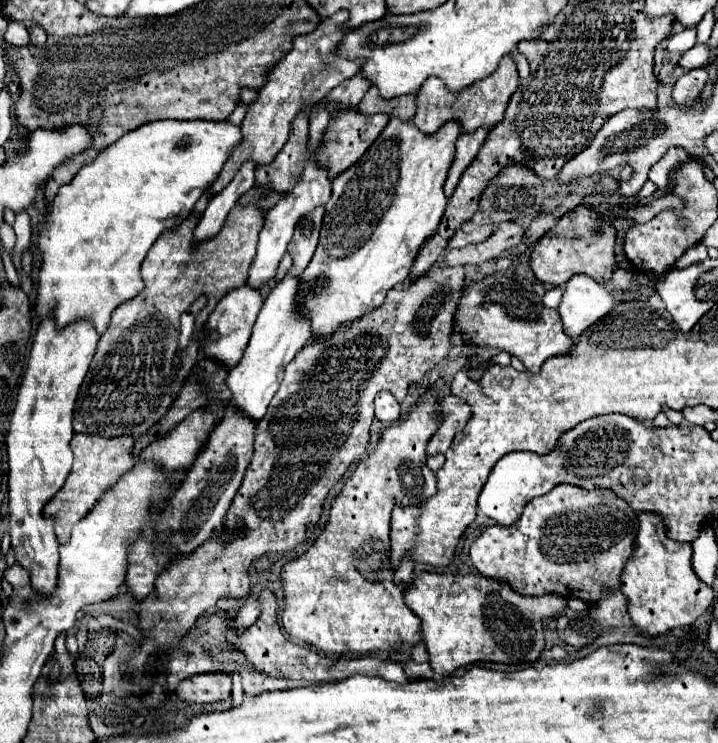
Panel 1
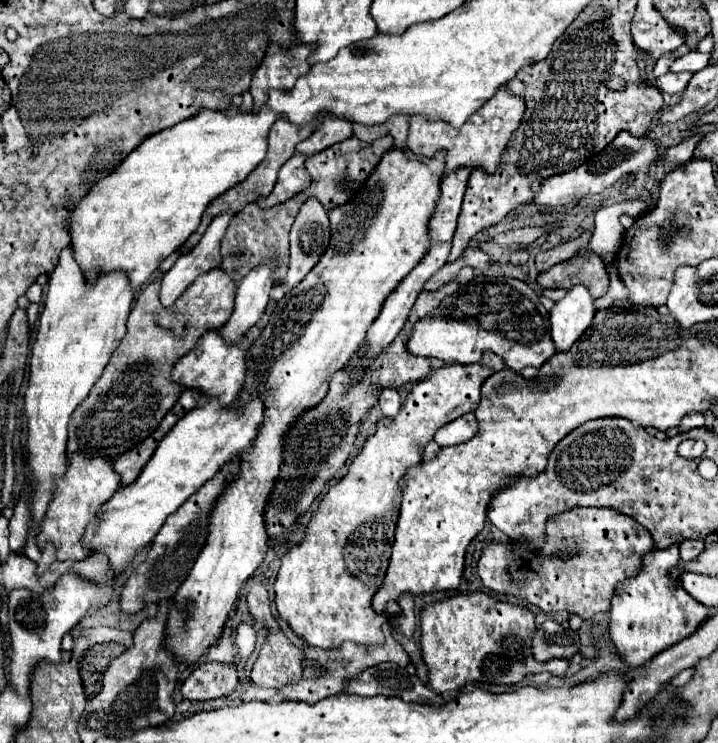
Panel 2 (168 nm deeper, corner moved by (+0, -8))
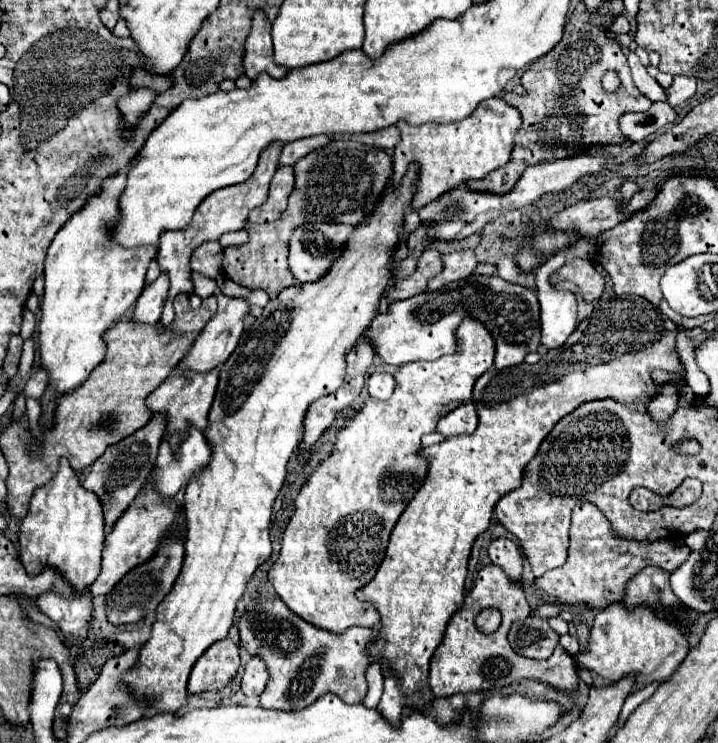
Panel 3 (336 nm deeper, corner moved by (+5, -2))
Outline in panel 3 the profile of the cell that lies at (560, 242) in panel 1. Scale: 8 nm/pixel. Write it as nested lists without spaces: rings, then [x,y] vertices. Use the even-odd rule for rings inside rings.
[[[575,258],[567,264],[563,264],[555,274],[551,274],[549,282],[557,284],[561,280],[571,280],[581,288],[581,294],[585,296],[585,302],[595,302],[597,298],[601,298],[603,288],[605,288],[605,280],[603,276],[595,270],[591,260],[583,260],[583,258]]]

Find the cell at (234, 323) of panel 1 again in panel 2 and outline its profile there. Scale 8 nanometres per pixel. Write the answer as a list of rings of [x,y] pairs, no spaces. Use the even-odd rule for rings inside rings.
[[[210,328],[204,338],[196,342],[196,346],[180,360],[176,362],[172,370],[172,378],[178,384],[184,384],[186,388],[198,388],[208,396],[218,396],[222,404],[230,404],[236,394],[240,392],[240,386],[246,378],[246,354],[252,344],[250,336],[242,336],[238,344],[226,342],[220,328]]]

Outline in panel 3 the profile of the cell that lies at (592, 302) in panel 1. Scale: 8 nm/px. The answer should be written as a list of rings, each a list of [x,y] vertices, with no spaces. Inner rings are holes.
[[[579,240],[577,246],[569,248],[563,252],[558,252],[549,258],[544,264],[535,270],[535,282],[537,282],[537,298],[539,298],[539,306],[541,306],[541,344],[551,350],[551,348],[559,348],[565,344],[565,340],[573,334],[575,324],[577,324],[577,300],[575,294],[569,290],[555,290],[549,284],[549,274],[554,273],[563,264],[566,263],[567,256],[577,256],[577,258],[593,259],[595,256],[595,246],[587,240]]]

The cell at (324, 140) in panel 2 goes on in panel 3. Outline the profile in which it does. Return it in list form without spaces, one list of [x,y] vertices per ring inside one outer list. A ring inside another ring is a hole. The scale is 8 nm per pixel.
[[[315,136],[315,138],[303,138],[299,142],[285,144],[281,150],[281,156],[279,156],[279,166],[293,166],[299,158],[325,146],[329,140],[331,140],[329,136]]]

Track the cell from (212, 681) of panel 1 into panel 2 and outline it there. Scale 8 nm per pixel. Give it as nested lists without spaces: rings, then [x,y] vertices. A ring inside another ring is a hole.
[[[204,662],[182,682],[182,696],[186,700],[214,700],[234,692],[238,684],[236,666],[220,662]]]

